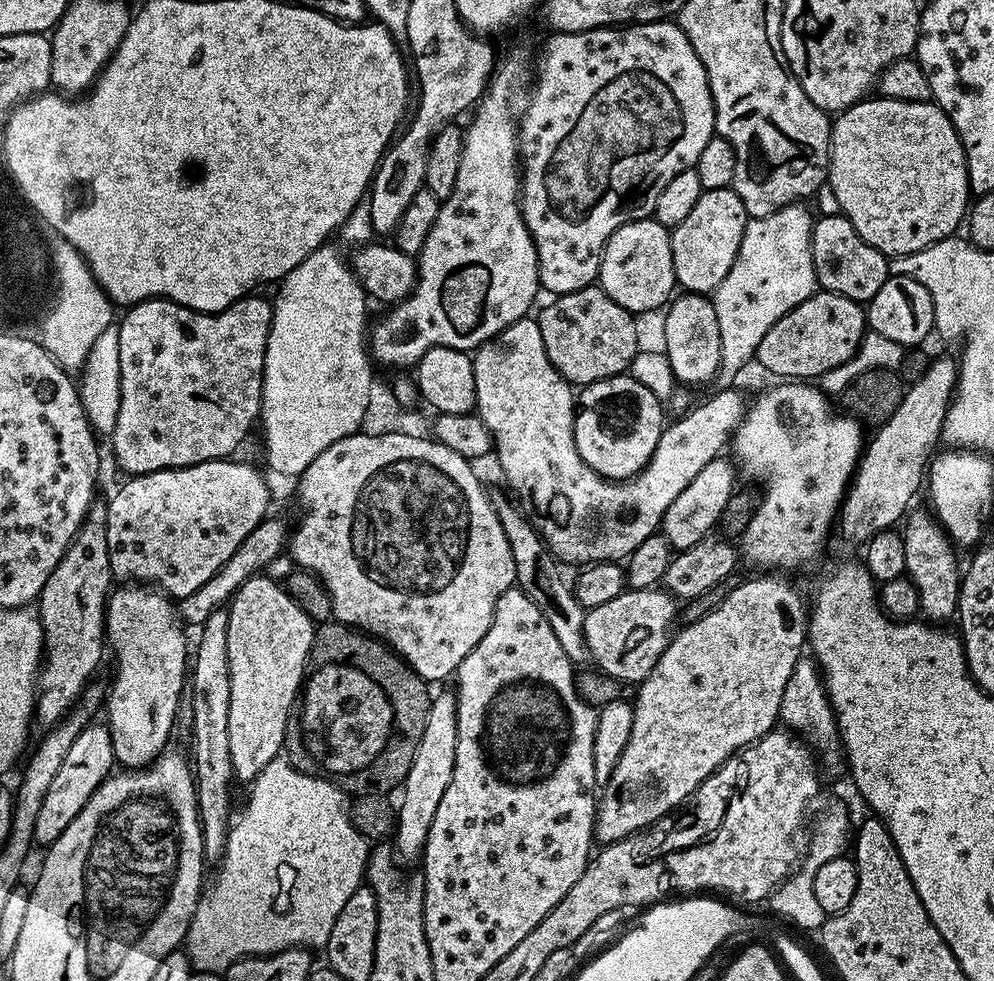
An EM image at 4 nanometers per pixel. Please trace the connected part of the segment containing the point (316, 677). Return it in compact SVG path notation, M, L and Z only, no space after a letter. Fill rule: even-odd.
M321 663L316 673L307 677L302 688L302 704L304 700L304 736L308 739L308 748L312 756L325 768L323 771L344 772L351 774L371 769L378 754L388 745L388 738L392 734L392 704L388 696L362 670L351 664Z

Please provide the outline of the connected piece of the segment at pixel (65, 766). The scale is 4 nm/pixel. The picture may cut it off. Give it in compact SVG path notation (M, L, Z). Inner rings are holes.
M93 722L74 738L74 746L62 758L62 767L52 779L50 790L46 790L46 798L42 802L42 810L38 810L38 822L34 822L35 843L41 846L52 844L78 818L78 813L86 802L90 802L90 794L102 786L102 782L113 775L112 739L103 723Z

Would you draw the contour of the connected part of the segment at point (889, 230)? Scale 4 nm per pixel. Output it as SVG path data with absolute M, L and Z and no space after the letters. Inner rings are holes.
M865 98L859 104L852 104L844 112L839 113L831 121L832 143L830 145L830 155L828 158L828 179L827 183L832 184L832 196L836 199L836 204L842 215L851 222L854 230L862 234L870 246L874 246L879 252L883 252L889 258L898 256L909 256L918 250L926 250L939 240L949 239L956 227L963 225L966 220L966 213L970 207L970 189L968 187L968 163L962 142L958 138L956 128L950 122L950 118L934 102L922 100L890 100L887 98Z

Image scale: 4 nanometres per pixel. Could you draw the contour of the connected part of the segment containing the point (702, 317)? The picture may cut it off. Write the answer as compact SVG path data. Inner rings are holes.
M684 292L667 305L664 314L662 351L669 358L675 379L684 386L711 385L715 381L717 372L720 371L722 354L722 334L718 334L718 314L711 299L698 292Z

